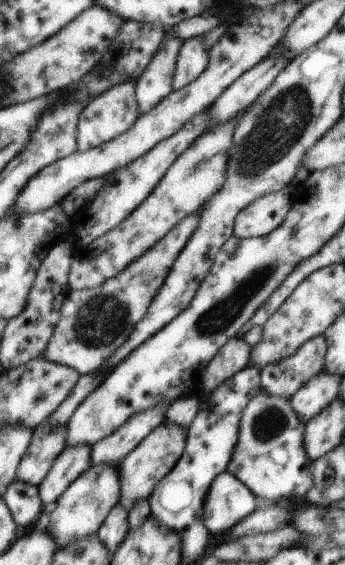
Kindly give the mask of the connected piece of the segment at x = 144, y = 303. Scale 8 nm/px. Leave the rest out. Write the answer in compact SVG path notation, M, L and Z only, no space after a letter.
M203 207L198 213L183 219L161 242L157 243L157 246L149 250L142 258L136 259L130 266L121 271L121 274L117 275L117 277L107 279L107 282L103 283L102 286L70 291L65 303L62 305L61 321L59 321L59 325L57 325L57 329L51 338L51 343L49 343L49 347L47 347L47 351L43 355L45 359L53 361L53 363L68 365L76 369L81 375L94 373L99 367L102 367L107 359L130 338L139 321L147 315L149 307L151 307L155 296L163 287L167 276L175 265L175 261L189 243L189 239L193 237L193 233L199 229L201 213L203 213Z

